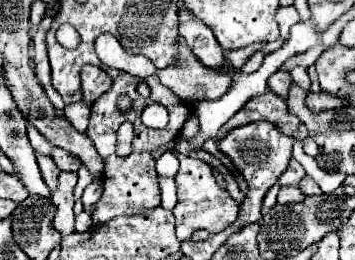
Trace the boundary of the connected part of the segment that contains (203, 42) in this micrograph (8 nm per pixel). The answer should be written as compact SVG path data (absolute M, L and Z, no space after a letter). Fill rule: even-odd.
M195 17L180 23L179 34L203 66L207 68L223 66L223 48L219 46L212 30L200 19Z

